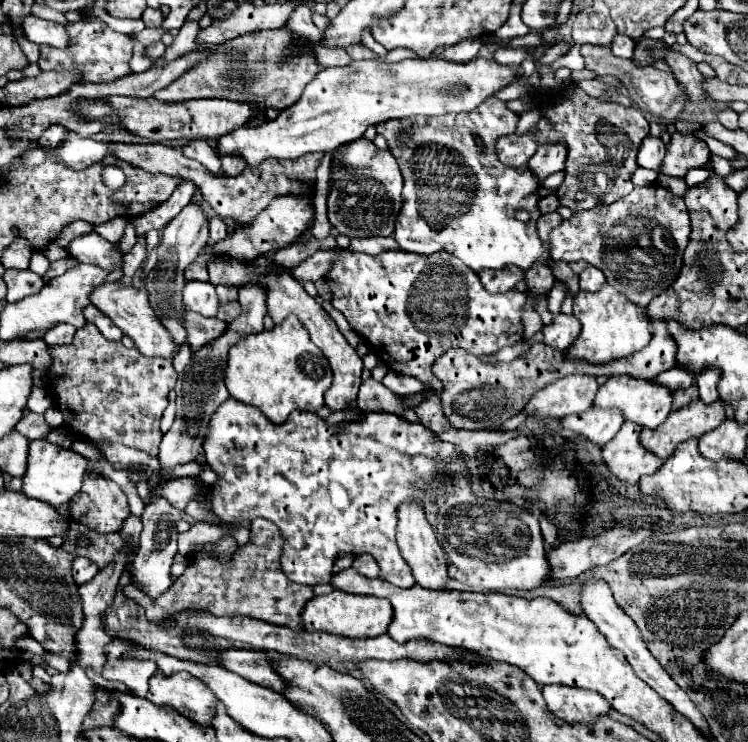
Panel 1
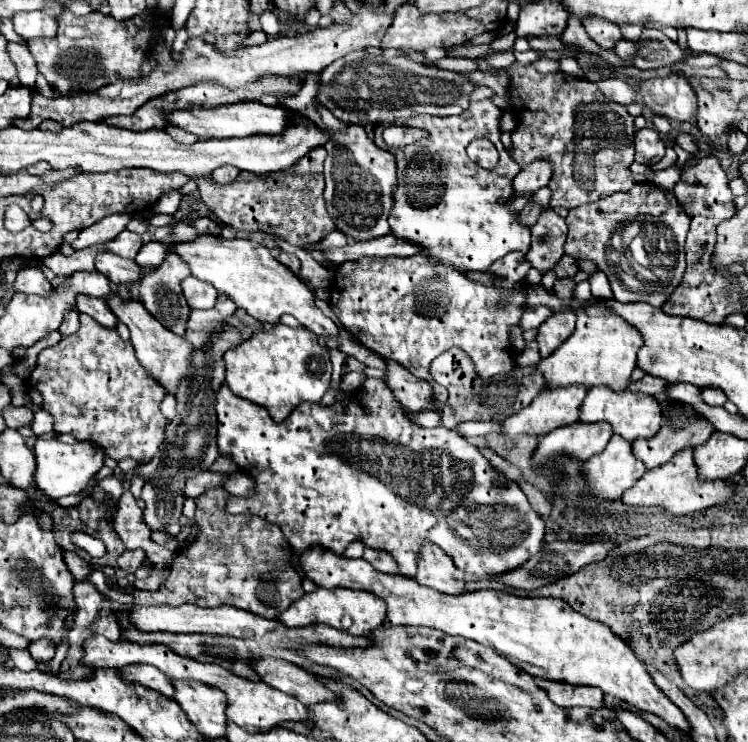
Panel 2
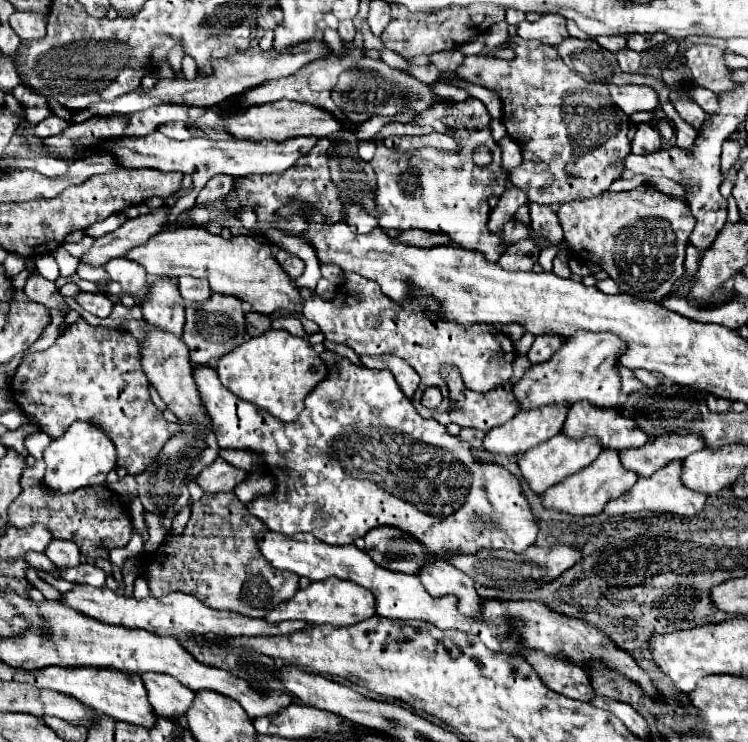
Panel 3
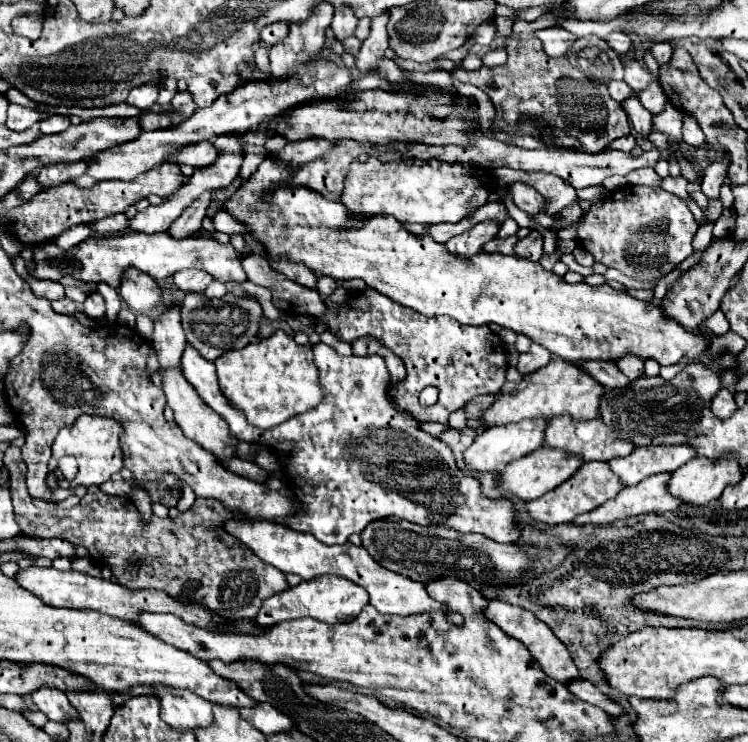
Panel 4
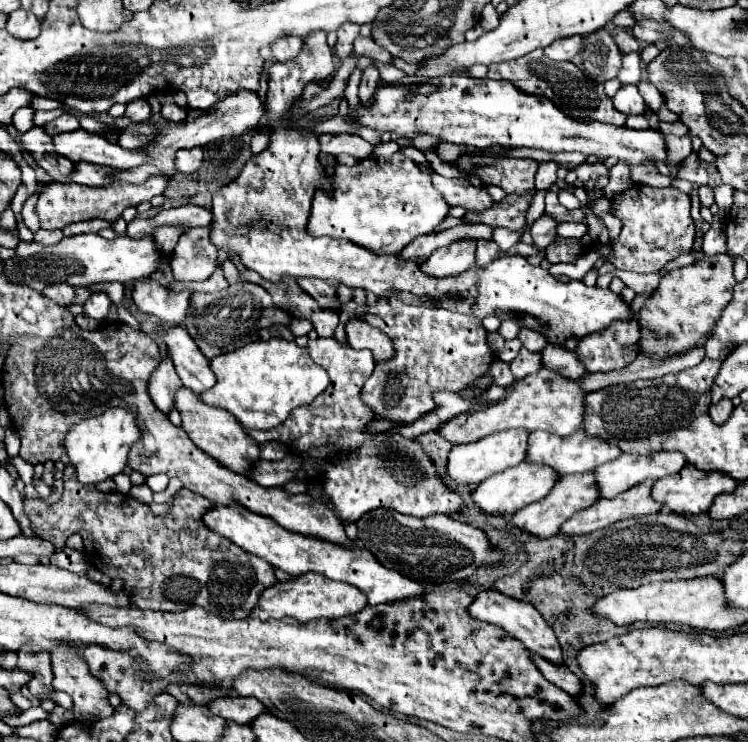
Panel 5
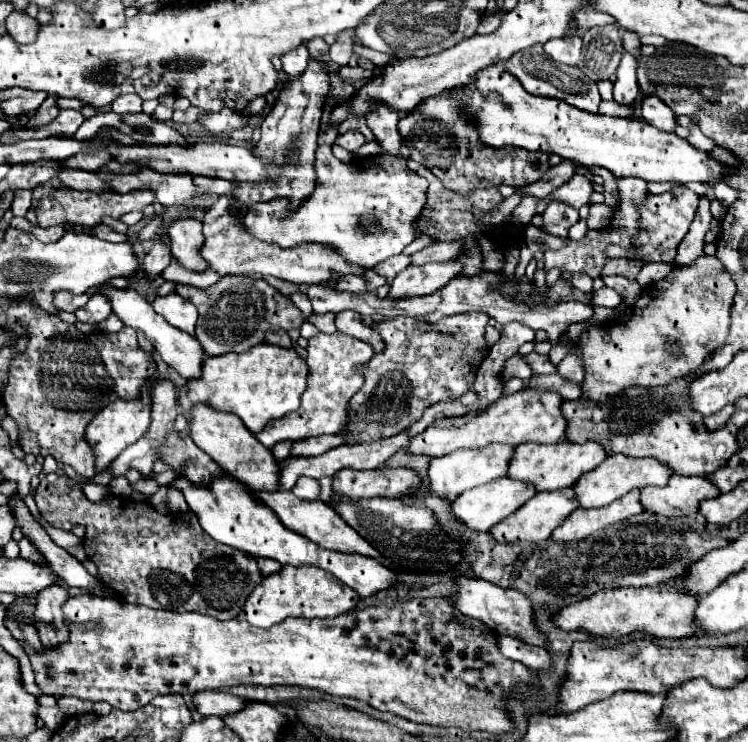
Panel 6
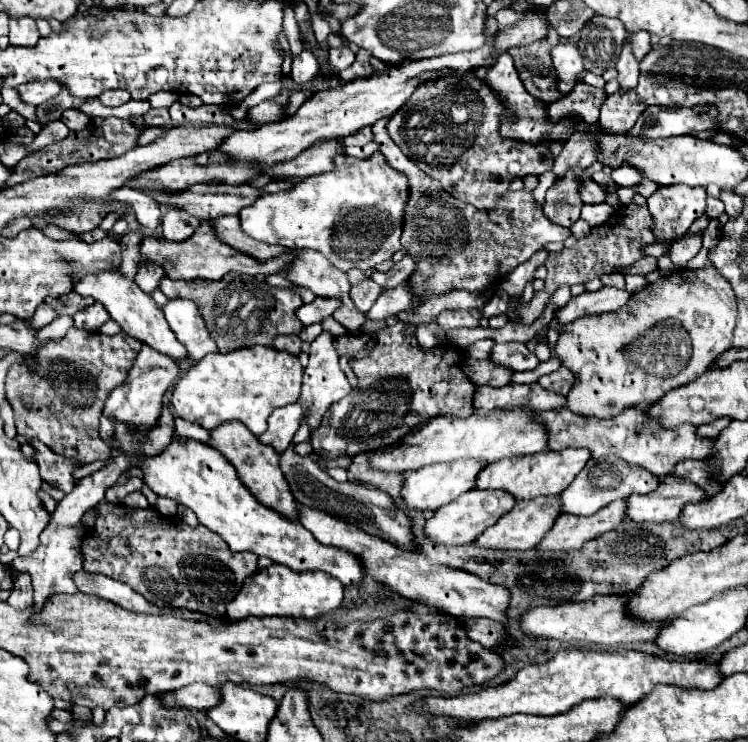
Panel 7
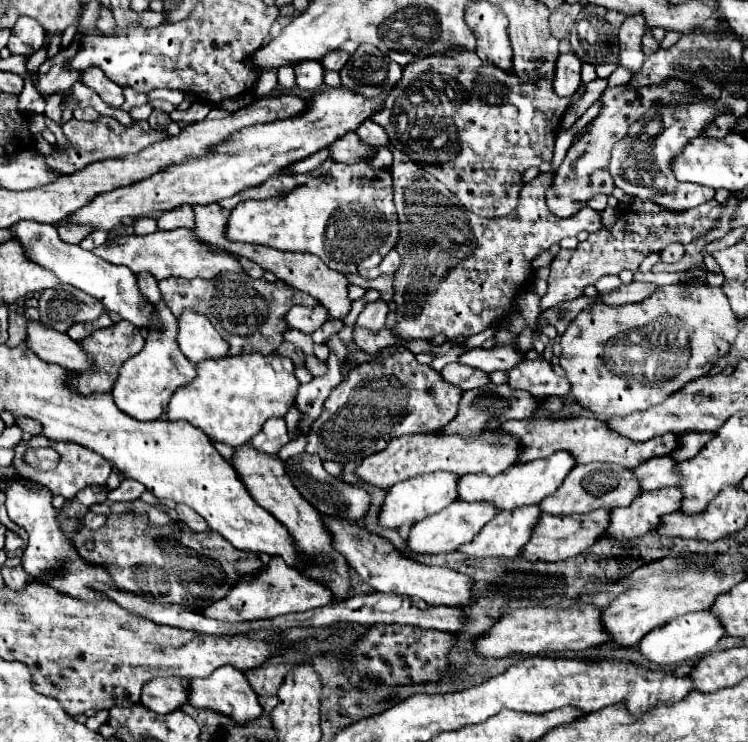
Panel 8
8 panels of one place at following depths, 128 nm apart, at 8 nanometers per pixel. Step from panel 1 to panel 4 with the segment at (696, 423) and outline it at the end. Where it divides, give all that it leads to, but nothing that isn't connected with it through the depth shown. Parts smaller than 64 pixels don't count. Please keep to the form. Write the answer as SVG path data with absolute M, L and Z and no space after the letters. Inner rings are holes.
M642 446L626 458L612 458L610 468L626 486L634 486L644 478L660 472L674 472L696 456L692 446Z

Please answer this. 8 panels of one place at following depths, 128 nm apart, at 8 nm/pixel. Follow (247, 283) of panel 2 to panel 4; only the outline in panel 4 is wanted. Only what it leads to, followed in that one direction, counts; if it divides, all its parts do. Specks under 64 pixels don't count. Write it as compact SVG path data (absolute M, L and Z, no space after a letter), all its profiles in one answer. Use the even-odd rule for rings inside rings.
M168 232L164 234L122 234L120 238L88 238L76 248L68 250L68 262L52 262L52 264L36 264L36 278L58 280L66 274L76 276L84 282L106 282L112 288L120 286L120 278L124 268L134 266L154 280L174 276L184 268L198 268L208 272L218 282L246 282L246 272L242 268L242 254L232 248L232 244L220 244L206 232L192 234L188 238L176 240Z

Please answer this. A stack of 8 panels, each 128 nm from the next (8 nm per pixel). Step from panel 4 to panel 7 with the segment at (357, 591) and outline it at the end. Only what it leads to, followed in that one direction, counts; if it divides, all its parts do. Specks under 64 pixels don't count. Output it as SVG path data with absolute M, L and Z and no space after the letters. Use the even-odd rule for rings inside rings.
M272 564L246 580L236 600L228 604L226 618L228 620L244 620L250 616L320 618L340 608L342 598L344 598L344 584L336 582L336 578L332 578L330 574L324 574L322 570L294 572L294 570L288 570L286 566Z

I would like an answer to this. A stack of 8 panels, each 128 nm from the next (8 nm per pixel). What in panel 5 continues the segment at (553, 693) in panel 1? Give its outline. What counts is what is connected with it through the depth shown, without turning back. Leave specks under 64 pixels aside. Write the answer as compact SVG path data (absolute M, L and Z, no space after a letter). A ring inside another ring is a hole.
M484 590L470 604L470 614L474 618L478 618L478 620L484 620L484 622L490 622L494 626L504 628L510 636L514 636L516 640L520 640L530 652L536 652L544 660L548 660L552 664L564 664L564 660L562 660L562 648L560 648L560 644L556 640L554 630L544 622L544 618L540 616L540 612L532 604L526 604L526 602L514 600L510 596L504 596L498 590Z

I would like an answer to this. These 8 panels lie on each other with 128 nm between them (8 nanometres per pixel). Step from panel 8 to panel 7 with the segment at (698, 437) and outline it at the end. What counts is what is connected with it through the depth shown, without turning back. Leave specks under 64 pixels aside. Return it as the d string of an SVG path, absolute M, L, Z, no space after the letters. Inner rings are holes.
M718 418L714 424L708 424L708 426L698 426L698 434L702 438L716 438L728 424L732 422L732 418Z

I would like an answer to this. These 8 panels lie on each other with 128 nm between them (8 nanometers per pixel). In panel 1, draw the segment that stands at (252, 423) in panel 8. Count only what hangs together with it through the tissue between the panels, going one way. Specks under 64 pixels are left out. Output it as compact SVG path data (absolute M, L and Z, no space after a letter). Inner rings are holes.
M288 316L272 330L250 334L230 348L224 384L234 400L260 408L274 424L284 424L292 410L316 412L324 404L324 392L332 384L332 370L300 320Z

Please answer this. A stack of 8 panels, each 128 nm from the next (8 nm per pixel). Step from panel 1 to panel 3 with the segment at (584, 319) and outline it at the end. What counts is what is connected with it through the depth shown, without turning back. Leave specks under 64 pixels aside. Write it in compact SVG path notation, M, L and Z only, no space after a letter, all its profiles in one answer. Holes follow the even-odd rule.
M608 332L572 334L572 338L566 338L562 348L550 360L530 366L524 378L514 386L514 394L518 398L520 410L532 410L548 404L562 404L564 400L570 404L578 400L588 400L604 408L616 406L620 396L618 358L622 352L624 352L624 340L616 334L608 334Z

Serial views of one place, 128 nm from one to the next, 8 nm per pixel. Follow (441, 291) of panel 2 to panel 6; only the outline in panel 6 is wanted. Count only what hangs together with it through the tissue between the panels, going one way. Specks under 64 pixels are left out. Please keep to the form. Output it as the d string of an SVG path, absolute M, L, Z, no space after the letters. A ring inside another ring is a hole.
M472 312L472 314L454 314L442 318L440 322L424 322L424 318L396 316L372 324L372 328L386 340L386 350L370 360L370 366L366 368L366 382L362 390L350 400L352 420L348 428L342 430L342 434L348 436L348 442L372 442L404 432L422 418L424 408L428 408L430 404L460 398L464 392L468 392L474 384L480 362L488 356L488 348L484 342L484 328L488 320L490 320L488 314Z

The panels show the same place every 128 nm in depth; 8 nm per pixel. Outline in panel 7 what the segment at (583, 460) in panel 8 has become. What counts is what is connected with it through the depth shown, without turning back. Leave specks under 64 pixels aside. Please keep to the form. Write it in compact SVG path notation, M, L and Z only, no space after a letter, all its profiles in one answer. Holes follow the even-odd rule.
M568 408L546 410L538 414L538 422L546 424L548 428L548 448L562 450L562 448L588 448L594 458L606 458L616 454L624 458L628 464L638 464L650 470L656 476L668 476L674 472L678 462L684 460L704 460L714 454L714 438L702 440L696 434L696 426L678 426L672 430L664 430L660 422L652 422L646 410L628 408L614 418L590 418L578 416Z

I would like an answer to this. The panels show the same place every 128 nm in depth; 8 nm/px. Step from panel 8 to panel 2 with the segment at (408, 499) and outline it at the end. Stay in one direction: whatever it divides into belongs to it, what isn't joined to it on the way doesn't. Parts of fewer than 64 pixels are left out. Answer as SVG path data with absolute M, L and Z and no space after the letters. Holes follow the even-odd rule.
M560 386L560 390L548 390L548 394L544 394L544 390L520 412L512 414L510 418L506 418L502 422L502 434L504 436L518 436L518 434L532 434L532 436L544 436L548 432L552 432L554 428L572 424L580 418L580 406L586 398L584 386Z

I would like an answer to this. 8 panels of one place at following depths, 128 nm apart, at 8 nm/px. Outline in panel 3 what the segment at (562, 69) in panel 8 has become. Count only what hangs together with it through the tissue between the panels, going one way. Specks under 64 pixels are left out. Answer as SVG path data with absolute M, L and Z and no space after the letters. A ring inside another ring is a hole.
M542 14L540 20L536 20L536 22L524 20L516 28L518 28L520 38L540 40L540 42L550 44L550 46L556 46L568 38L566 18L560 18L560 14Z

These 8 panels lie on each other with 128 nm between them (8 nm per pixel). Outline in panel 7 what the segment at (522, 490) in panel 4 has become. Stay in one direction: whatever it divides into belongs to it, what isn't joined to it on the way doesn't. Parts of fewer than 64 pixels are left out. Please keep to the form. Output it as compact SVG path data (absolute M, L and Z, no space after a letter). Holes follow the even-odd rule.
M468 490L434 512L434 516L426 522L426 536L434 542L454 546L474 542L486 528L494 526L500 520L500 516L510 512L514 504L516 498L512 498L512 494L508 494L506 490Z

